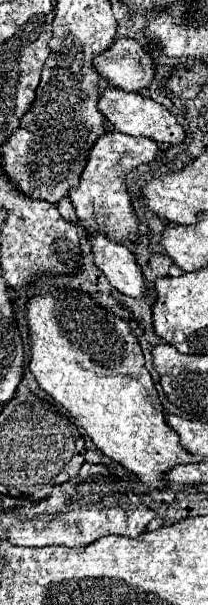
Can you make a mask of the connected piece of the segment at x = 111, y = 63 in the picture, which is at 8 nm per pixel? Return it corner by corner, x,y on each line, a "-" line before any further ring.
117,39
111,49
97,57
101,77
113,81
123,91
139,93
147,89
155,77
153,55
135,39

